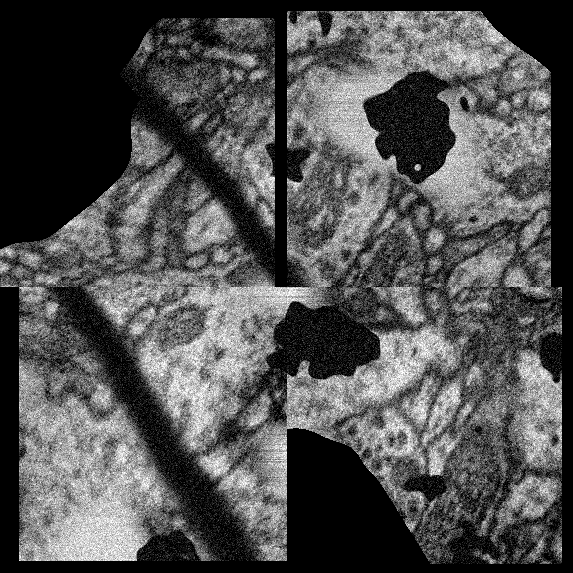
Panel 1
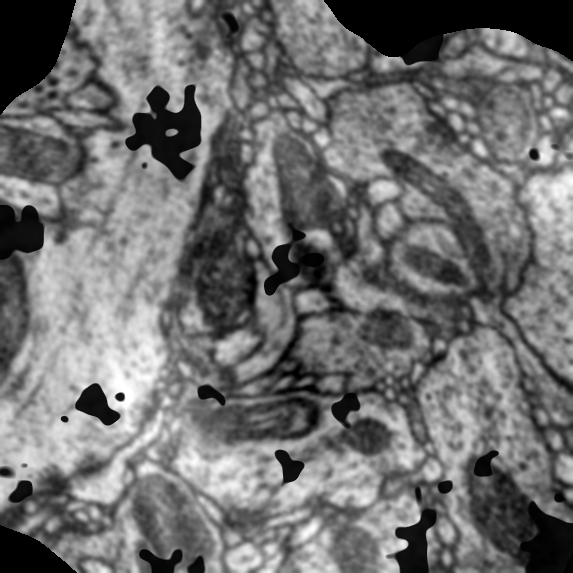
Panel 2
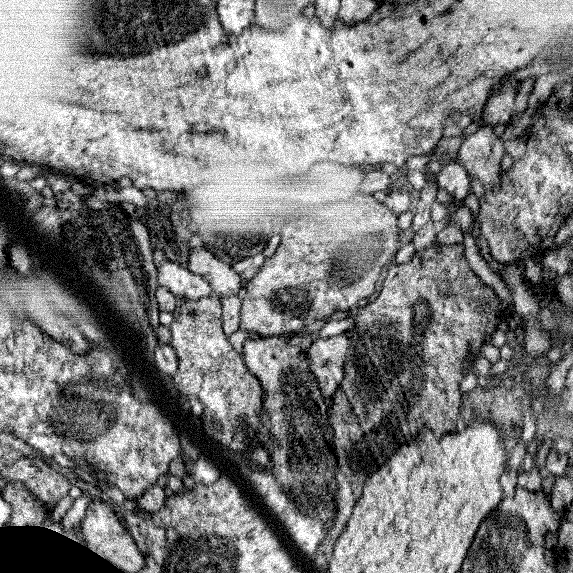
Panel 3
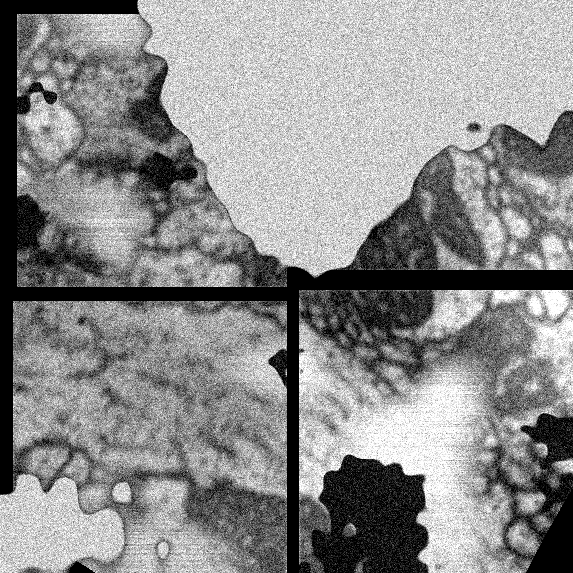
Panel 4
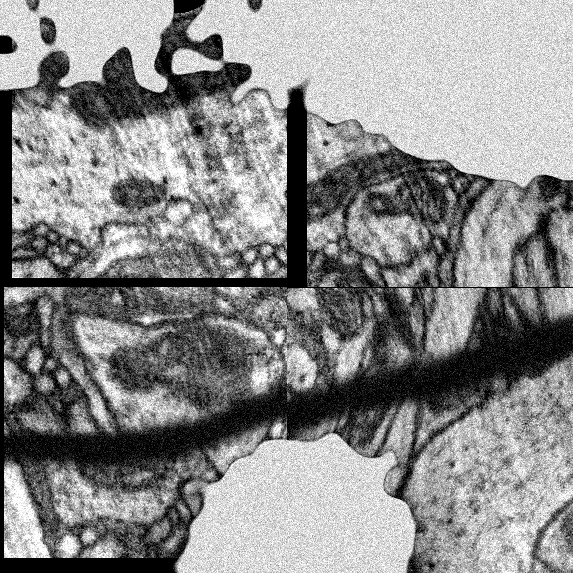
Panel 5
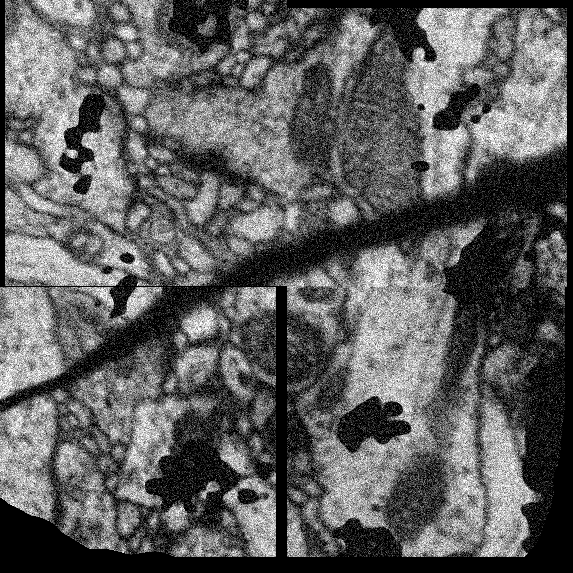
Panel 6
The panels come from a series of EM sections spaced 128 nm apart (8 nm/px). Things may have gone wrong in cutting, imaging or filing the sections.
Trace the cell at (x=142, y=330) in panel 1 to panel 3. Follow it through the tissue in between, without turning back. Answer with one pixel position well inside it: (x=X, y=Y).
(x=165, y=358)

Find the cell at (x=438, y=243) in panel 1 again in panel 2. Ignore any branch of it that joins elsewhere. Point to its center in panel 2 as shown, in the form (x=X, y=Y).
(x=417, y=372)

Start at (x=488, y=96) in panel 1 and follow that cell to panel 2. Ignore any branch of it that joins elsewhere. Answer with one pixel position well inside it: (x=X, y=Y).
(x=381, y=131)

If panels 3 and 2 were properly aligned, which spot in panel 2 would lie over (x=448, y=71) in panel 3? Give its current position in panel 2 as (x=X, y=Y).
(x=172, y=29)

